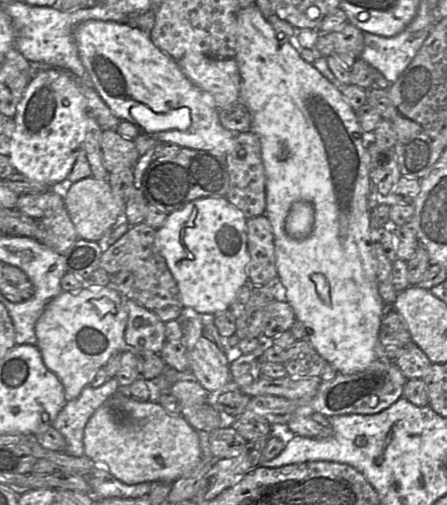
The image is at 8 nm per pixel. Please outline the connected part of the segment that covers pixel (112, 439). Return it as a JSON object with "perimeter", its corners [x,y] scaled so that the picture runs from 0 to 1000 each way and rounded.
{"perimeter":[[[268,766],[266,776],[280,784],[255,784],[271,790],[275,832],[260,828],[255,816],[235,798],[228,800],[201,826],[186,863],[188,901],[210,917],[228,917],[255,947],[275,956],[298,960],[318,954],[374,952],[389,954],[425,939],[432,927],[450,913],[452,893],[441,853],[414,832],[407,822],[389,822],[369,812],[356,798],[313,794],[293,786],[286,766]]]}

